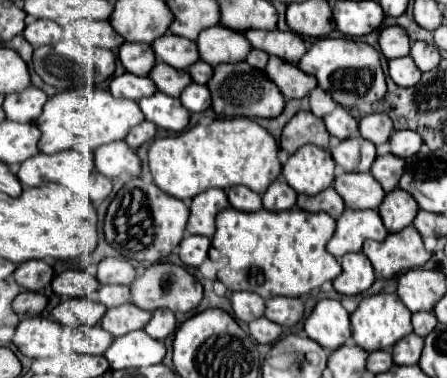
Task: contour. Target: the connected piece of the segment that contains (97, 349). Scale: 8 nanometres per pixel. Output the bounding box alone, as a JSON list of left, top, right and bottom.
[71,327,113,355]

